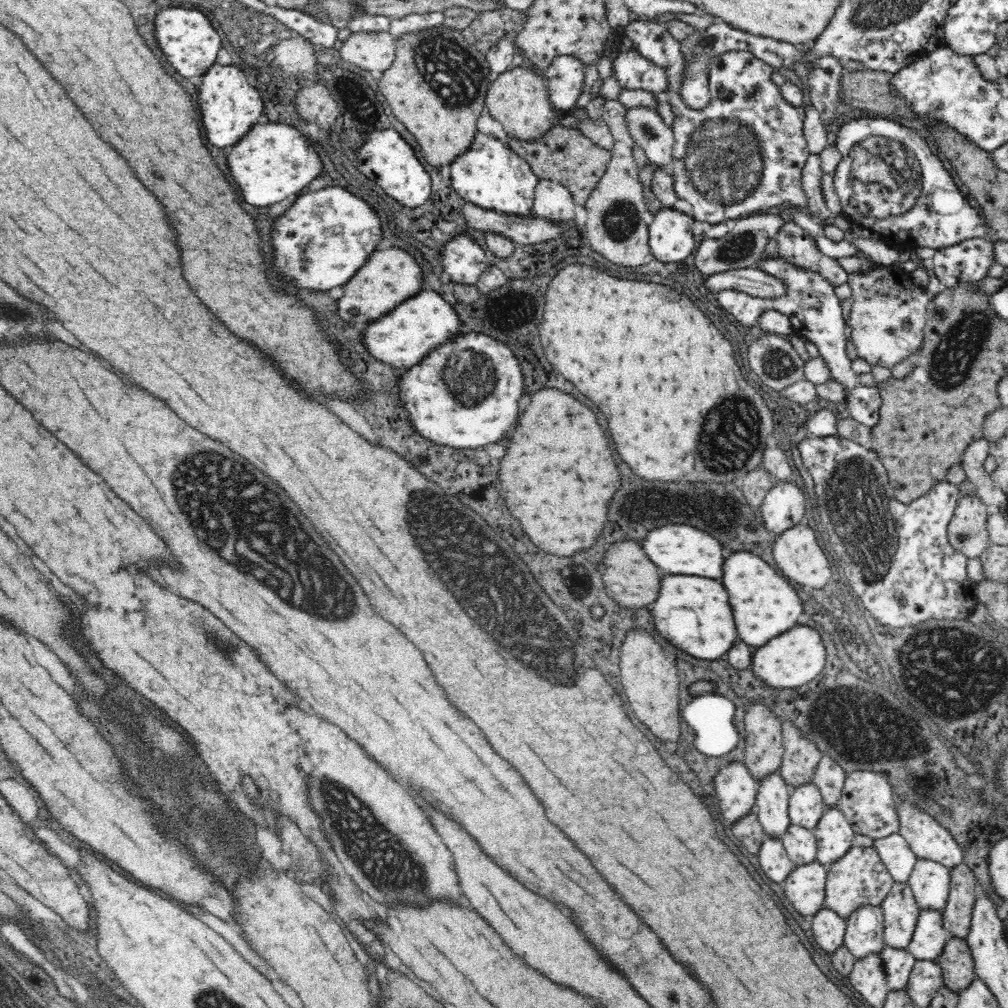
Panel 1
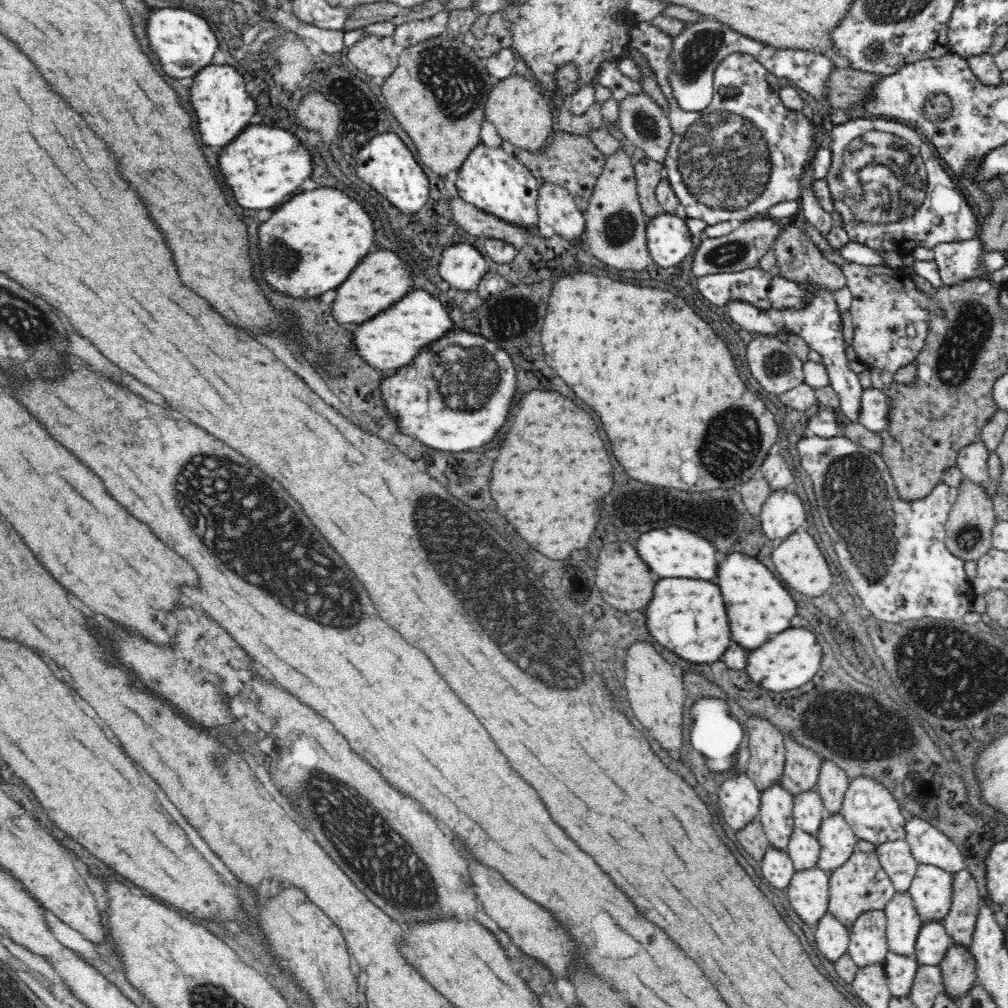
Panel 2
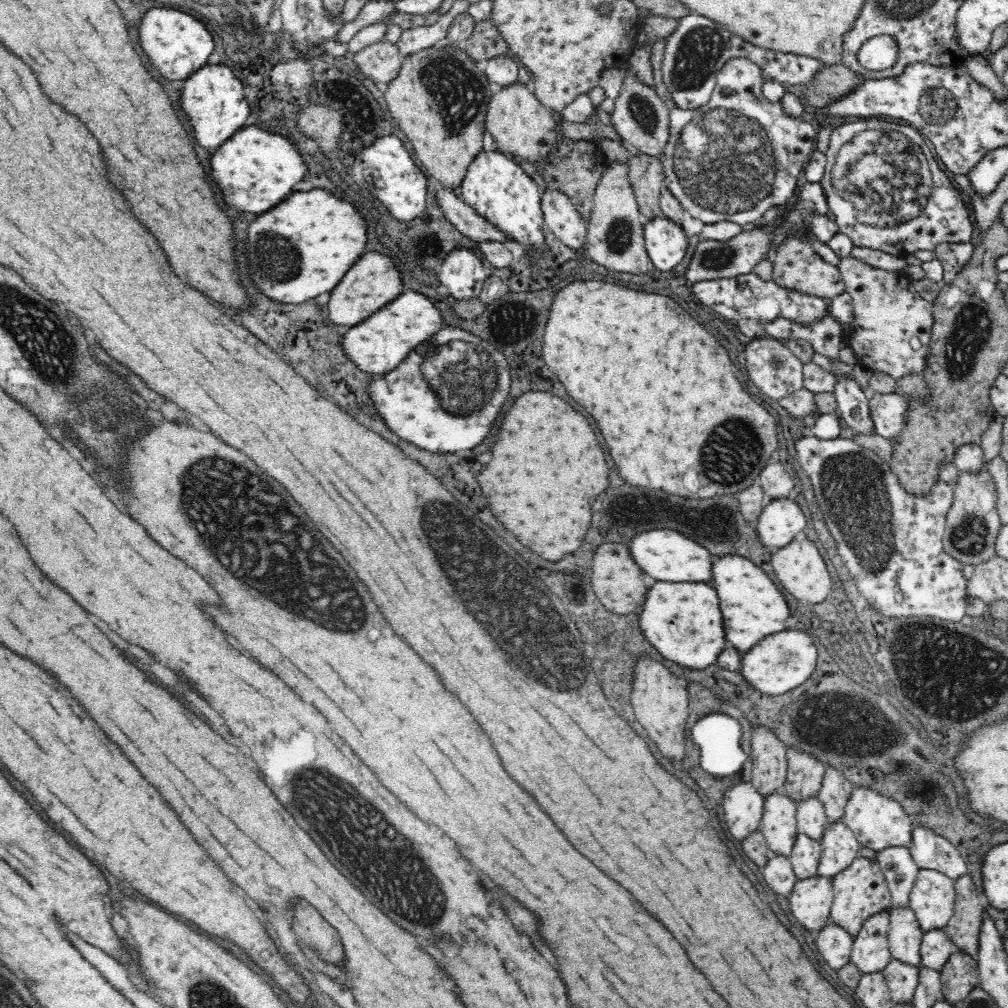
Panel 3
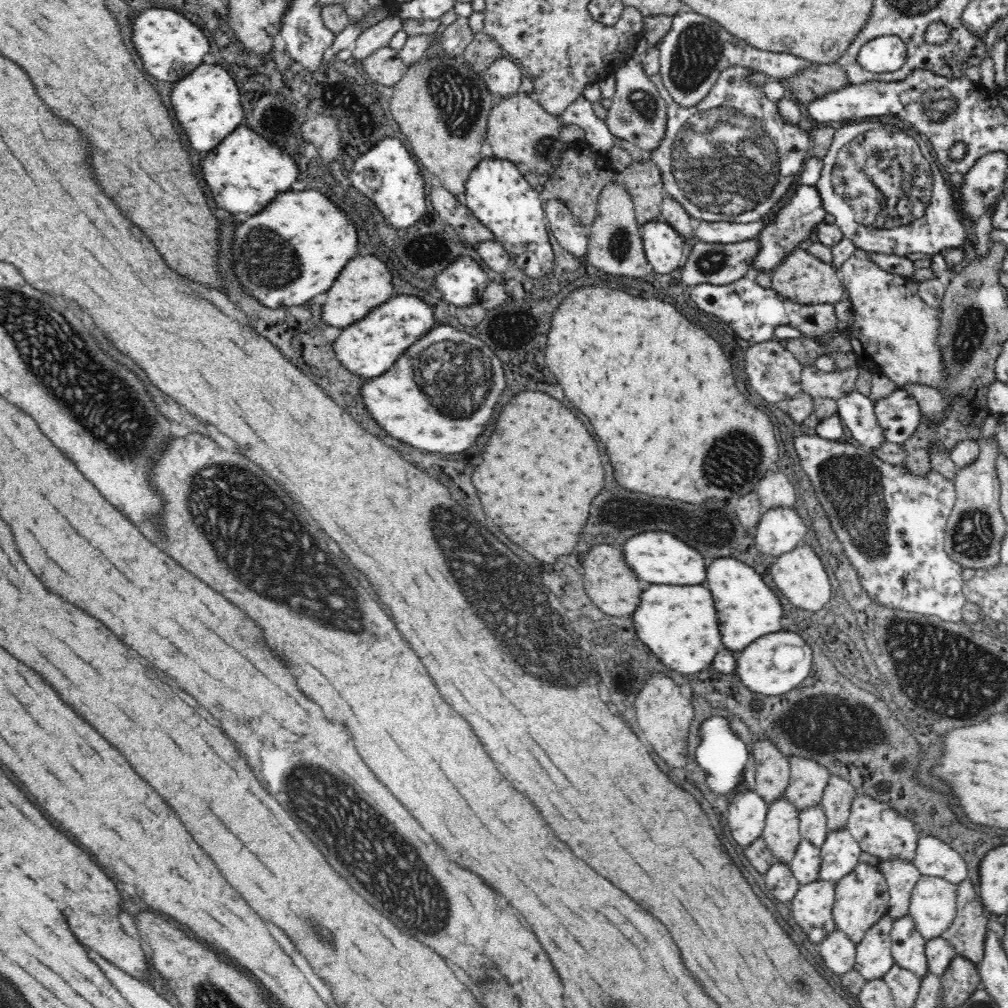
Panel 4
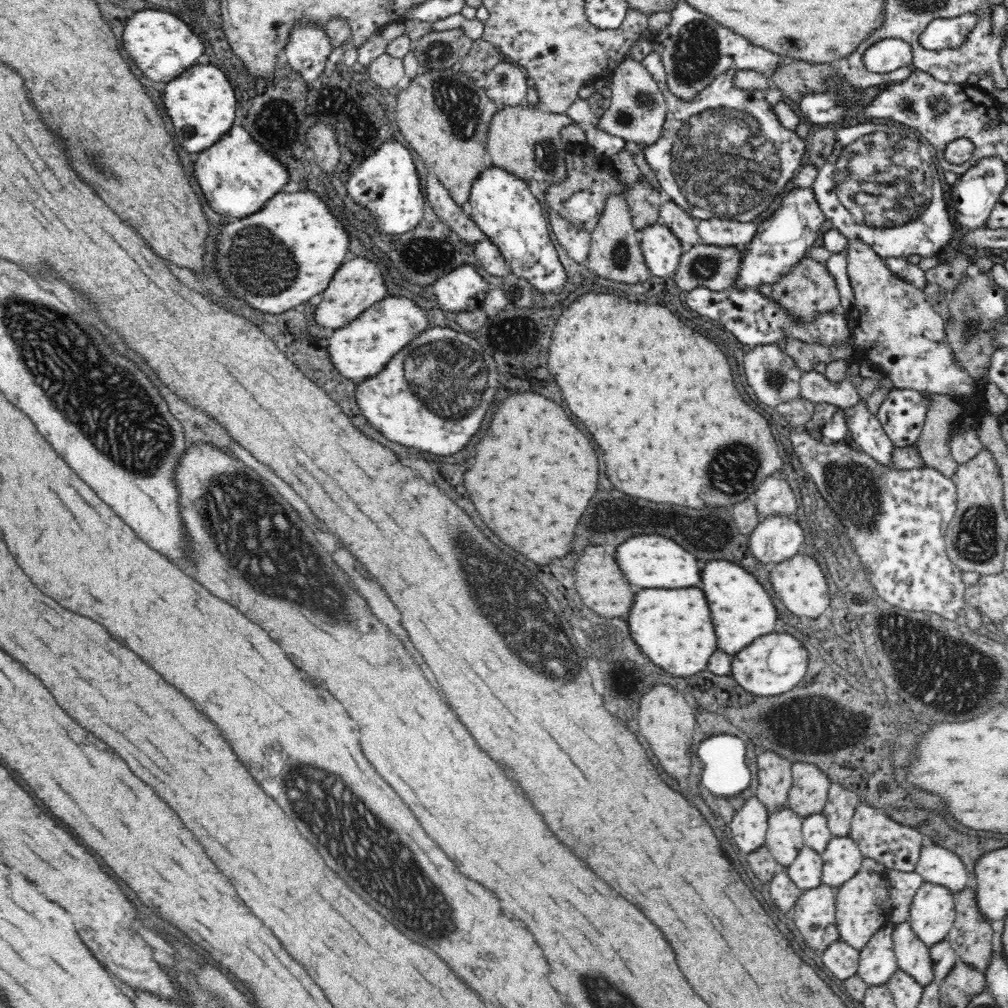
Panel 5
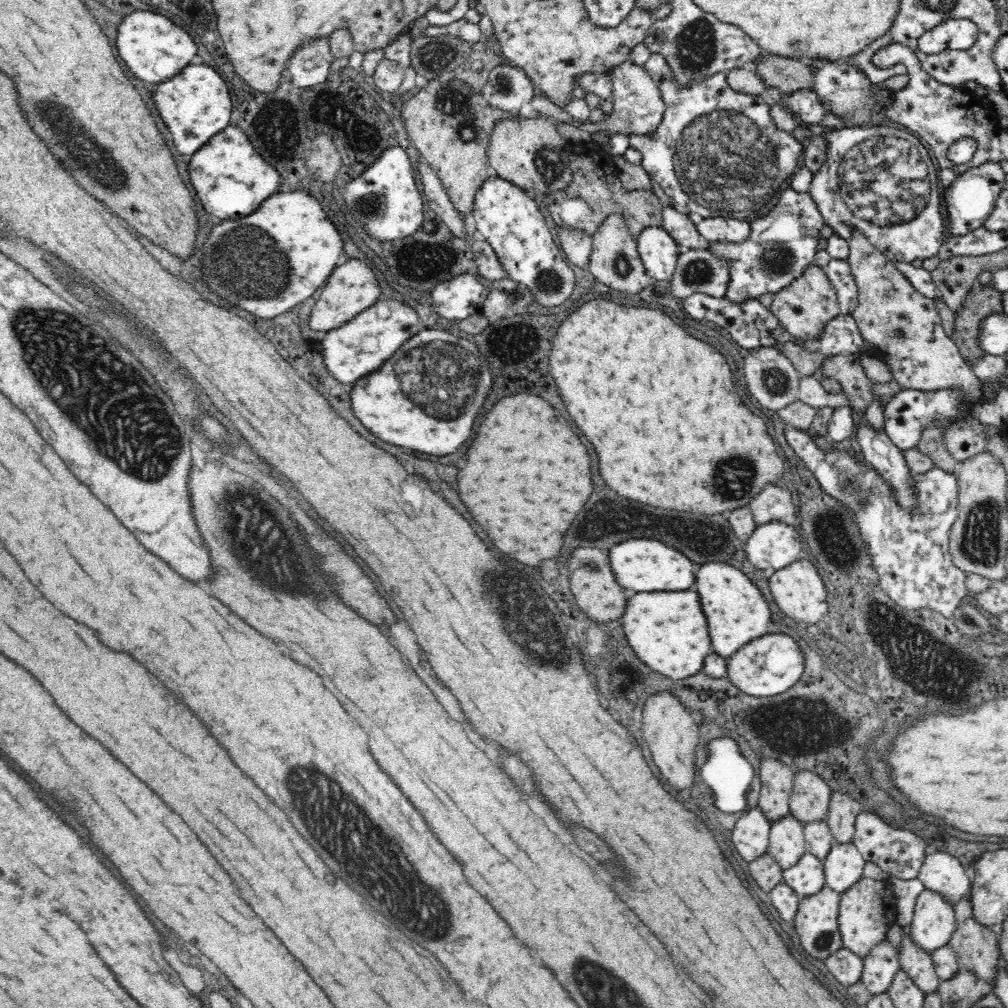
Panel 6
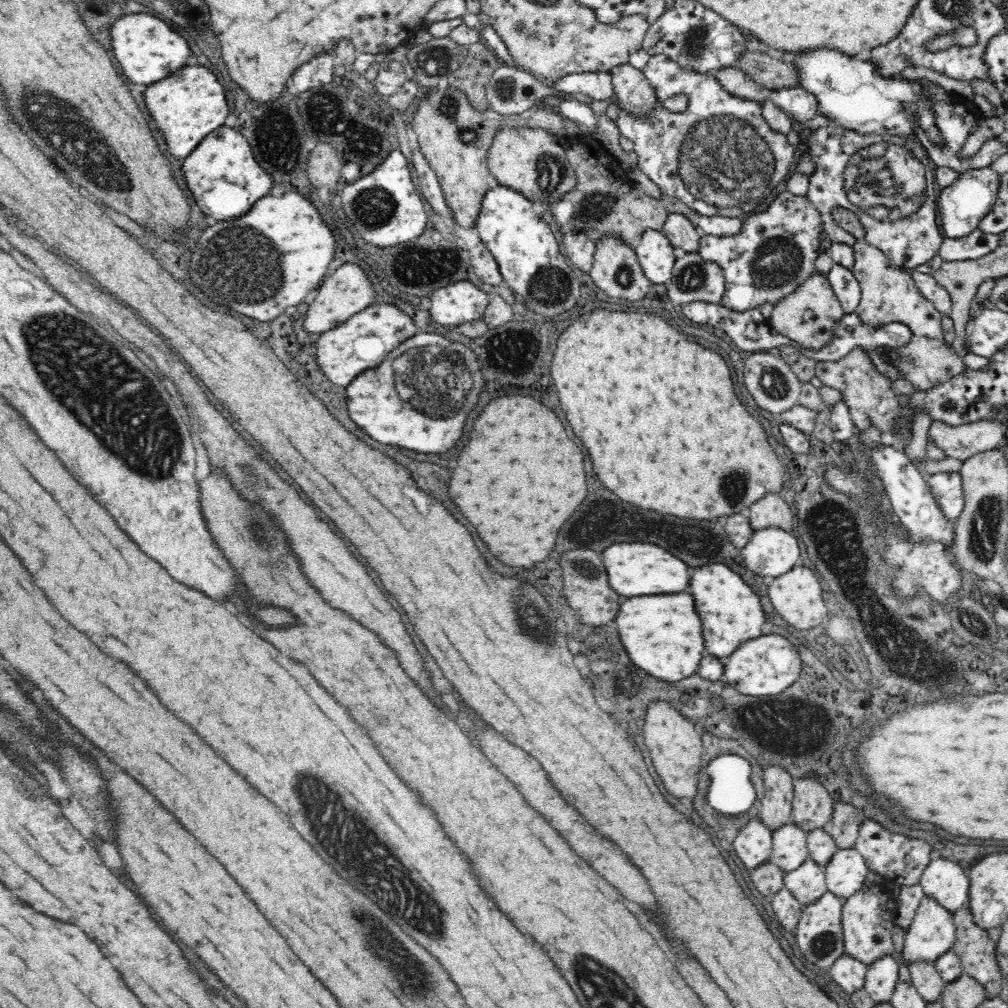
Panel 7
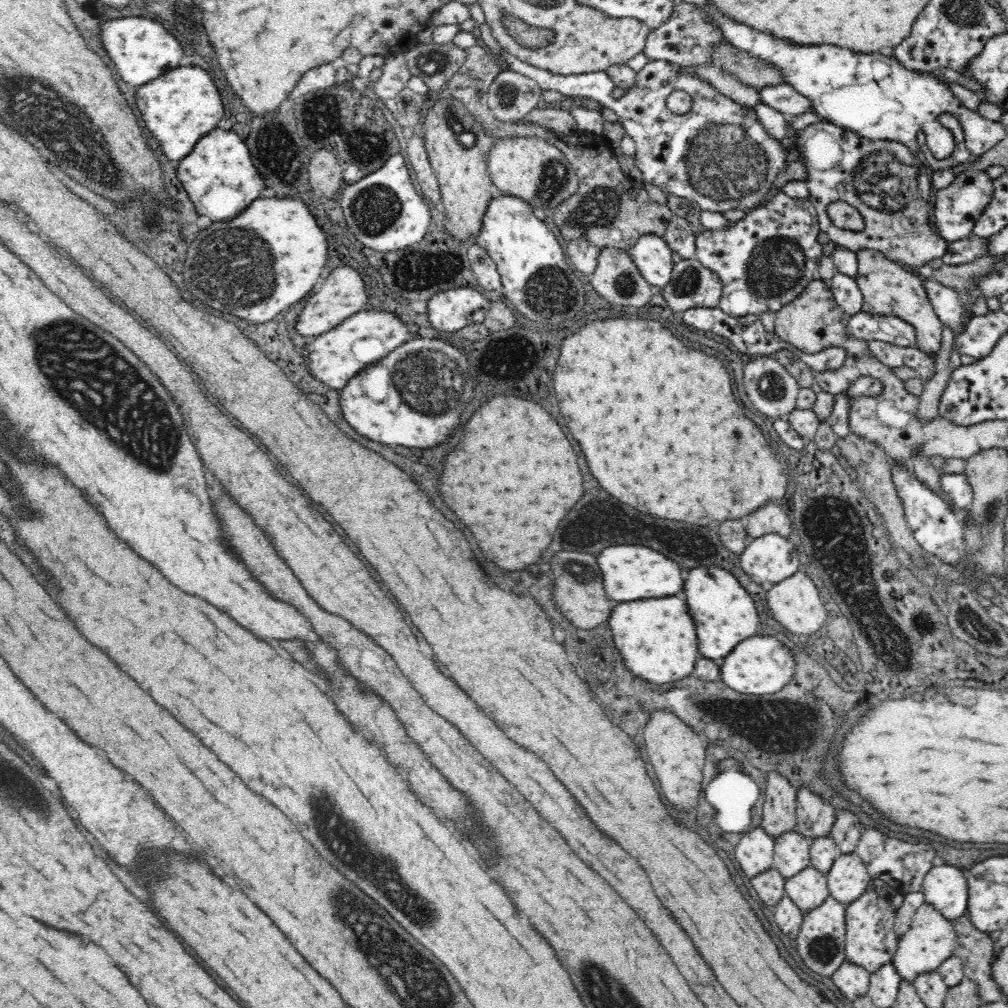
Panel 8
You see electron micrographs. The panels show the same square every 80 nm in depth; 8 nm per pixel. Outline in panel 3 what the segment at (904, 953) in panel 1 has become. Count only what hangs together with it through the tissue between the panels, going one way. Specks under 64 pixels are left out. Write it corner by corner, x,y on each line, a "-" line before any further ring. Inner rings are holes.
894,958
882,971
894,1004
911,1003
919,983
918,968

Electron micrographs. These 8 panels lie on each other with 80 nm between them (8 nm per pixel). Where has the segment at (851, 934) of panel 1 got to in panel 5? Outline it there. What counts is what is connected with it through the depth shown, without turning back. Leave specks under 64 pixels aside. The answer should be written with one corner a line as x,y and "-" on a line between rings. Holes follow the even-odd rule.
888,921
859,952
857,974
869,987
886,985
899,969
893,947
894,929

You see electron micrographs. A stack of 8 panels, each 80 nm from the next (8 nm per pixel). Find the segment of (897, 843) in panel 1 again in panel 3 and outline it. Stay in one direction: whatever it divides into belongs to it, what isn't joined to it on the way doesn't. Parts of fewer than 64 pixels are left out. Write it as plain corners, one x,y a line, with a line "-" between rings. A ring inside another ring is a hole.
890,847
877,854
876,862
884,873
890,891
891,904
888,909
909,906
909,896
916,883
919,867
913,862
906,847

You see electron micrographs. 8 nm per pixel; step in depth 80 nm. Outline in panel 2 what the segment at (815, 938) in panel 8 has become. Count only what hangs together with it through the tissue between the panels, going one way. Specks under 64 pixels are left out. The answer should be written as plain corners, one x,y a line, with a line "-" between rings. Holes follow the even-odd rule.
816,867
795,871
792,884
788,886
790,906
811,928
829,912
829,882
830,872

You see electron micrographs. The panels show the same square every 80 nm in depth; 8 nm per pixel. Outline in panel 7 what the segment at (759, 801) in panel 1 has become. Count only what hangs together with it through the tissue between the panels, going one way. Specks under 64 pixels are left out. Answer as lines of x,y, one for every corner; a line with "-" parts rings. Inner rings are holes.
794,822
772,833
772,862
784,874
796,870
809,859
807,834

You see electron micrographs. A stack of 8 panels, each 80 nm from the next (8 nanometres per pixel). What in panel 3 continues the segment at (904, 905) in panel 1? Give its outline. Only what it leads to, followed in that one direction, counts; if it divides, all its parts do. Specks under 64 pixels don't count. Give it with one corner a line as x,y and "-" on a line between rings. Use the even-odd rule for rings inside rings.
908,906
903,909
892,909
889,914
888,942
891,958
920,970
924,967
920,954
923,930
914,911

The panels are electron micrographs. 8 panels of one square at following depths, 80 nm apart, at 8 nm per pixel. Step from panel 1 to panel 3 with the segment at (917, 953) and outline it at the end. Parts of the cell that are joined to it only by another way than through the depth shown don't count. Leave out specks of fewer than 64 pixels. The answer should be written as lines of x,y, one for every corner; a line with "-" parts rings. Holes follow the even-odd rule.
942,929
923,933
920,954
924,967
940,973
950,956
958,951

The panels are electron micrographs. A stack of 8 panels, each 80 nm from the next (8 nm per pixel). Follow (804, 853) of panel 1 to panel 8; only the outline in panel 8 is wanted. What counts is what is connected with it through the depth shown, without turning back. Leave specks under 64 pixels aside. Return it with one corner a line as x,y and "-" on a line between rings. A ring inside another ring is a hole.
812,865
786,879
785,894
804,914
819,907
830,896
828,880

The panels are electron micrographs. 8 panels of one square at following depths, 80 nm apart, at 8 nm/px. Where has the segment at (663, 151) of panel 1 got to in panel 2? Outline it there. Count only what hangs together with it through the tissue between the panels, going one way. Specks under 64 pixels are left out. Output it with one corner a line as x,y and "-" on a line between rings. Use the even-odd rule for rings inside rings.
642,90
636,94
628,94
624,100
618,101
618,126
634,146
644,150
645,156
650,160
663,162
666,158
673,134
669,115
648,93

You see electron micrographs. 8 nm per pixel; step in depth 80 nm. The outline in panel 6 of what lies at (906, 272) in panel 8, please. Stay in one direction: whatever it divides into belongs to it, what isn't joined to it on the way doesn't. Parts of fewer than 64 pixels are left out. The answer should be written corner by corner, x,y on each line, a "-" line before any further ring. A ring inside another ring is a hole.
846,224
852,229
851,239
849,240
850,254
848,263
853,277
858,285
857,307
851,312
856,319
861,335
868,343
868,350
884,361
898,384
903,389
918,391
938,391
960,387
964,389
972,402
975,403
981,398
981,382
970,368
970,364
964,360
959,353
959,348
950,340
944,332
939,310
935,301
920,294
914,285
896,268
893,263
880,249
872,246
857,228
851,224
-
901,330
901,337
896,337
896,332

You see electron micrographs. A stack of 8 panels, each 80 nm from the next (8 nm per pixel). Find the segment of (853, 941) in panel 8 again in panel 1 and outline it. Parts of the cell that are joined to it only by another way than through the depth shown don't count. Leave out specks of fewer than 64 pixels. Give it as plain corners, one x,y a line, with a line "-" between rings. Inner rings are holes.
852,847
844,858
840,858
840,861
834,865
828,866
827,873
825,906
836,912
846,922
861,906
880,907
895,884
885,865
881,862
875,847

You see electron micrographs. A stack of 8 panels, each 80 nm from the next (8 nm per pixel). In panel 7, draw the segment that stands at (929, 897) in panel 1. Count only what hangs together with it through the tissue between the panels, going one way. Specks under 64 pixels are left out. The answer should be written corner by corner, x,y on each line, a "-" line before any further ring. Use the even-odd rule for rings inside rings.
924,897
916,909
916,915
913,922
905,932
900,957
902,959
898,966
909,966
912,963
924,962
935,964
936,960
943,954
952,950
956,942
956,925
954,925
953,915
949,914
944,907
941,907
938,902
930,897

